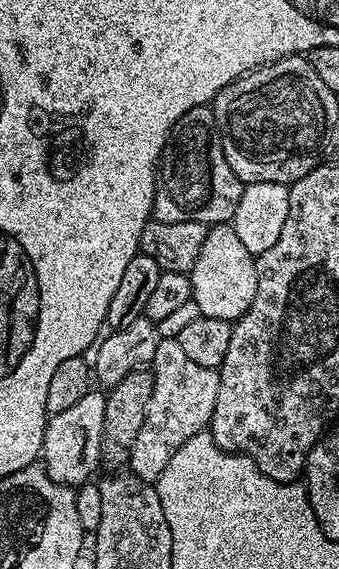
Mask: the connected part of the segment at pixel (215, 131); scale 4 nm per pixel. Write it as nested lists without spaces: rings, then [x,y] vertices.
[[[210,107],[191,108],[179,120],[167,136],[167,145],[159,157],[155,174],[155,201],[151,207],[154,219],[161,222],[201,222],[208,226],[225,224],[235,219],[237,202],[245,185],[229,166],[223,149],[223,139],[219,136],[219,127],[215,124],[215,114]]]

